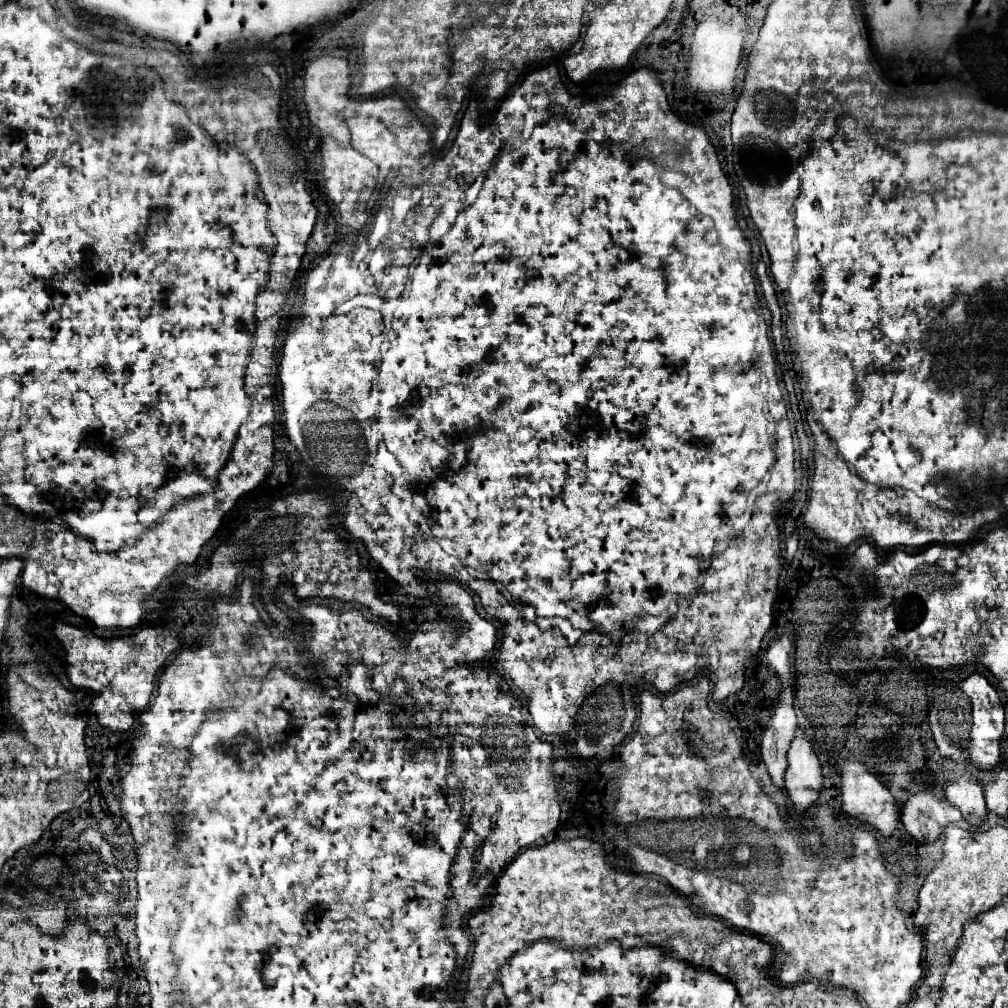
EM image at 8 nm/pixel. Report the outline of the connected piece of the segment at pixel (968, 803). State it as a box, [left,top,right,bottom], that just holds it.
[945,775,987,825]

